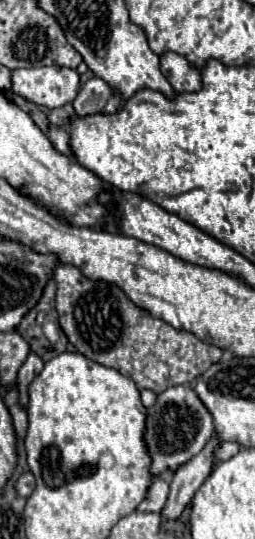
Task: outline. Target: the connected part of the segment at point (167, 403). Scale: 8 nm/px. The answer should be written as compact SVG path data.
M173 386L163 390L157 396L155 406L151 406L147 412L145 442L153 458L151 472L157 476L167 468L179 468L181 464L197 456L211 436L213 436L213 418L191 386Z

